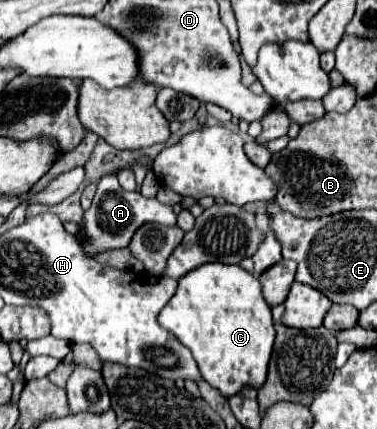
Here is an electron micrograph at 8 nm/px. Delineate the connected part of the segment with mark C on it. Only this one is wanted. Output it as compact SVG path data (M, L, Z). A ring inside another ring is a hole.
M202 264L200 268L194 268L192 272L184 274L178 280L178 288L174 296L168 300L168 304L162 308L158 314L158 324L172 332L186 348L192 352L194 360L198 362L198 368L202 372L202 378L218 388L222 396L232 396L240 392L246 384L260 388L266 380L266 370L274 346L274 322L272 322L272 312L270 306L262 298L260 282L258 278L240 268L238 264Z

